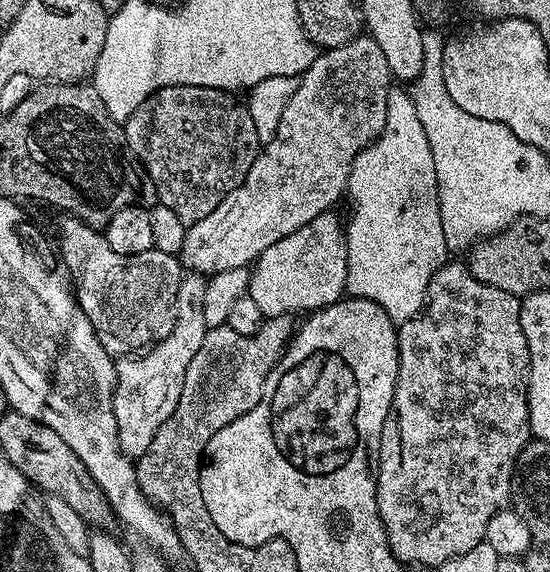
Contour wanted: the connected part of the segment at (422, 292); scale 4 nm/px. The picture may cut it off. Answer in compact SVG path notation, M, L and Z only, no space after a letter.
M401 86L390 87L387 94L387 120L383 130L373 140L361 149L361 152L353 160L353 165L349 171L349 182L347 185L348 199L353 199L353 213L349 216L349 224L345 228L345 245L347 246L347 282L345 283L346 293L350 297L358 296L364 300L370 300L383 309L387 318L391 318L394 325L400 326L409 320L415 313L421 311L427 299L427 286L431 278L439 269L445 267L450 259L451 253L447 242L443 238L443 222L441 221L441 211L439 202L441 199L437 196L437 179L435 178L435 158L431 158L431 142L427 142L427 133L423 131L423 122L419 122L419 114L415 111L415 102L408 91L405 92Z

